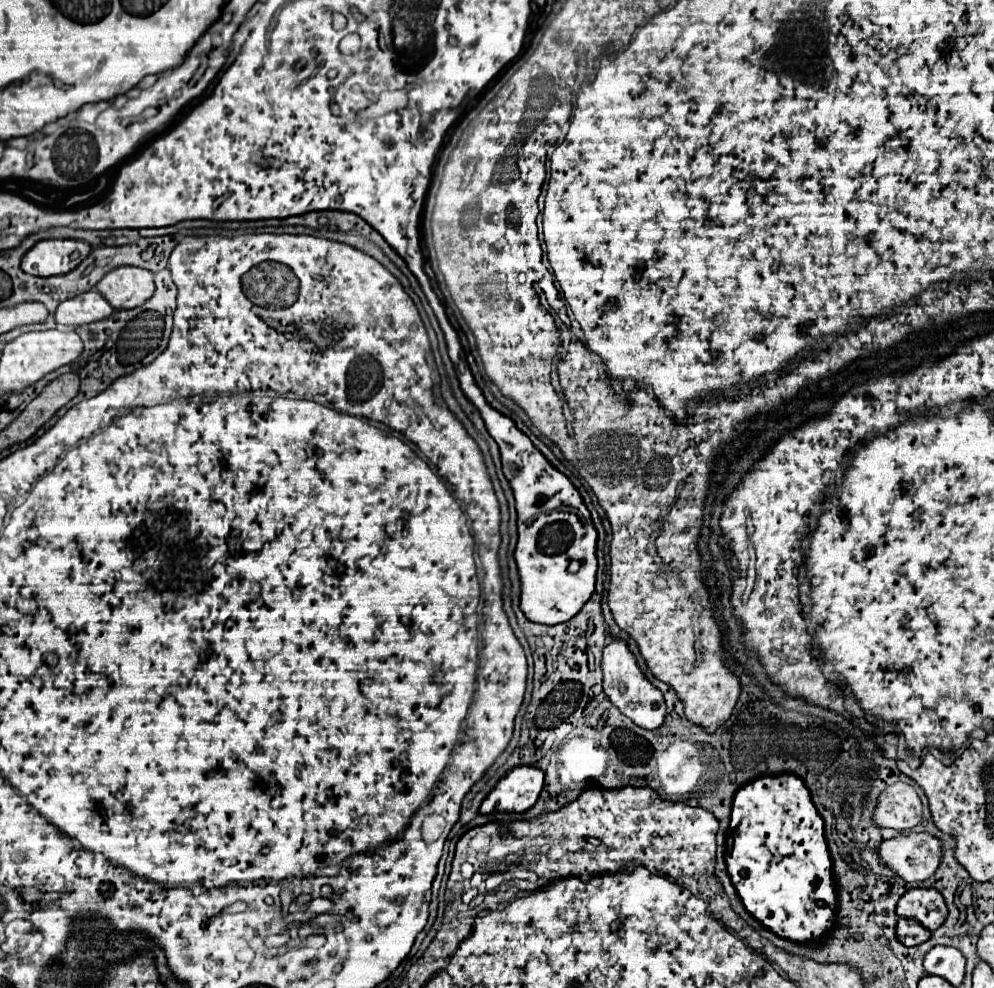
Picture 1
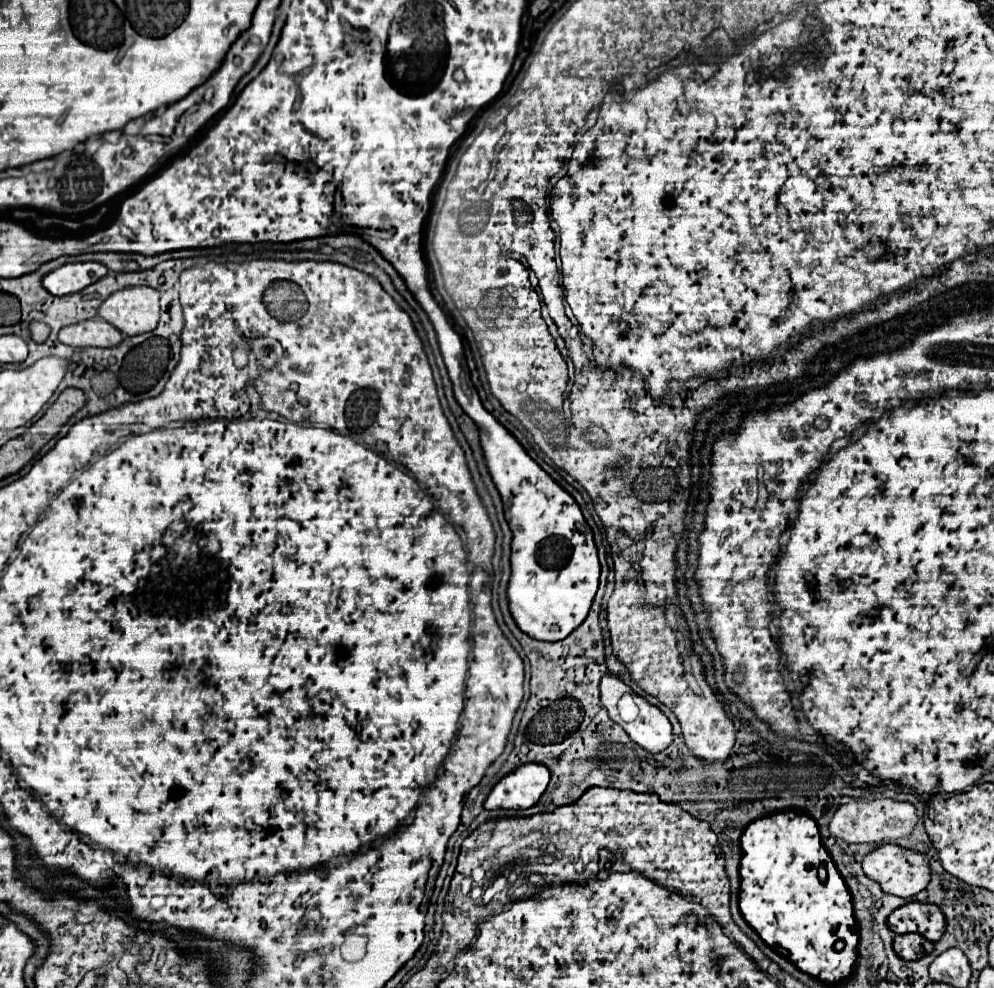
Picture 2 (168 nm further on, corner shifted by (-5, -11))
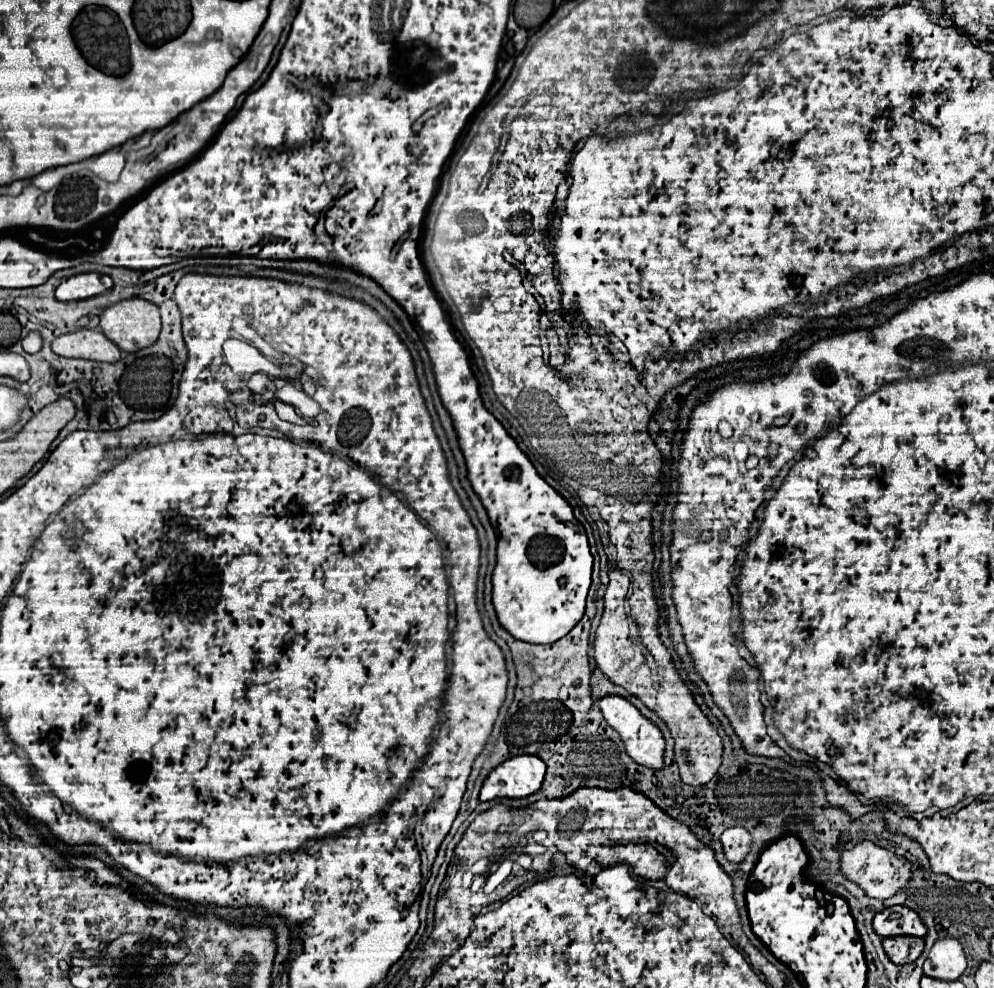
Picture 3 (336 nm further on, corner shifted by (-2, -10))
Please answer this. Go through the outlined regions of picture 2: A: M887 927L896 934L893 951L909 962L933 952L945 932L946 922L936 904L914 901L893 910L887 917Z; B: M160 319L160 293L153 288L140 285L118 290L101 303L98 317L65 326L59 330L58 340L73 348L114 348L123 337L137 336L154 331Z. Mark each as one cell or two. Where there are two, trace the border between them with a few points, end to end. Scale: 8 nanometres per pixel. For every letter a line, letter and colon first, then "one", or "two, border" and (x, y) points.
A: two, border (896, 935), (915, 932), (929, 939), (934, 944)
B: two, border (98, 316), (100, 319), (104, 319), (116, 327), (123, 336)

